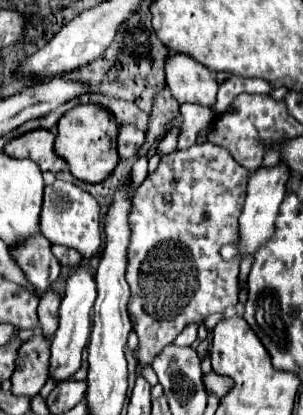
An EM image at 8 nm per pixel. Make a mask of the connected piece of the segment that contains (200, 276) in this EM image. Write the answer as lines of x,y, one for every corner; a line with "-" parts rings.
203,142
163,156
157,170
137,188
129,212
131,242
127,252
127,282
131,288
129,316
139,338
135,354
139,366
153,364
155,356
159,356
187,324
203,324
207,316
237,304
239,258
223,260
219,250
239,238
237,218
245,200
247,176
249,170
235,162
225,148

